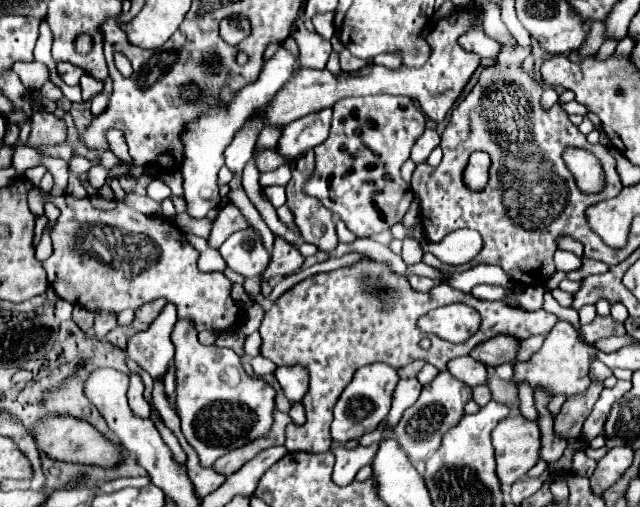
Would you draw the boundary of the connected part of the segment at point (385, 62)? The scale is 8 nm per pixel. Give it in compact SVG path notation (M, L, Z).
M384 52L384 54L378 54L374 58L376 64L382 64L386 68L398 68L398 64L402 64L402 54L400 52Z

